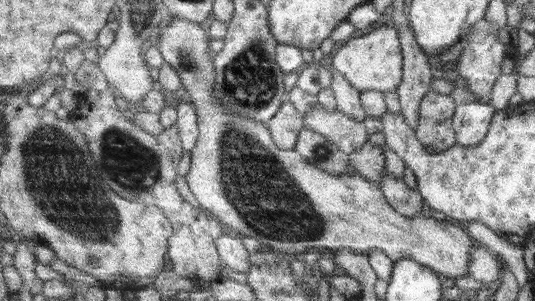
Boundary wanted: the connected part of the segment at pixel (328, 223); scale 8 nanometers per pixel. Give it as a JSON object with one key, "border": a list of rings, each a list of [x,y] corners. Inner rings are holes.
{"border":[[[173,17],[172,21],[162,30],[158,31],[159,38],[156,42],[157,48],[163,54],[166,63],[168,63],[173,69],[175,69],[179,76],[183,79],[184,89],[186,90],[186,95],[190,94],[190,98],[197,108],[196,113],[198,114],[198,123],[200,128],[200,135],[198,138],[197,146],[191,152],[191,165],[186,174],[186,182],[194,195],[195,199],[198,201],[200,206],[209,213],[213,213],[214,216],[221,221],[221,224],[228,229],[229,233],[239,234],[241,236],[251,236],[258,241],[260,246],[263,248],[269,248],[271,251],[276,252],[302,252],[311,250],[322,250],[328,248],[332,252],[338,251],[339,249],[347,249],[349,252],[357,252],[360,254],[365,254],[370,248],[378,248],[385,253],[392,261],[409,259],[417,261],[419,264],[430,268],[433,272],[438,275],[445,276],[447,278],[457,279],[461,276],[468,274],[468,262],[470,261],[470,250],[475,246],[473,240],[465,232],[461,225],[447,223],[446,220],[437,221],[433,217],[423,217],[421,214],[416,214],[411,218],[406,218],[397,214],[387,205],[387,202],[382,196],[378,183],[372,183],[365,180],[361,175],[353,172],[351,175],[347,173],[333,175],[327,174],[320,168],[315,168],[312,164],[305,162],[297,152],[293,149],[285,150],[277,148],[273,142],[273,136],[261,121],[251,120],[249,117],[238,117],[235,113],[229,112],[227,109],[222,107],[221,101],[216,97],[214,93],[214,84],[216,84],[216,69],[215,64],[213,64],[214,50],[212,41],[213,38],[210,36],[206,29],[206,25],[200,25],[196,22],[191,22],[190,20],[185,20],[184,18]]]}

